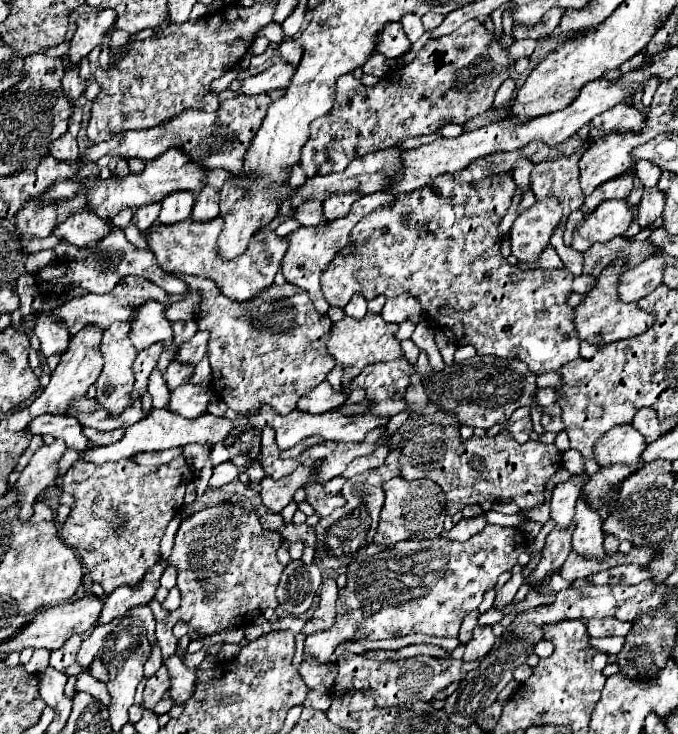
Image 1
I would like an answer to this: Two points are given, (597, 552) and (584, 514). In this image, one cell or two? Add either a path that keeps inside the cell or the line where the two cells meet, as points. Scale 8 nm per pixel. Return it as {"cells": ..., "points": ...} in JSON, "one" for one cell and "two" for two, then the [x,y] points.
{"cells":"one","points":[[595,533]]}

